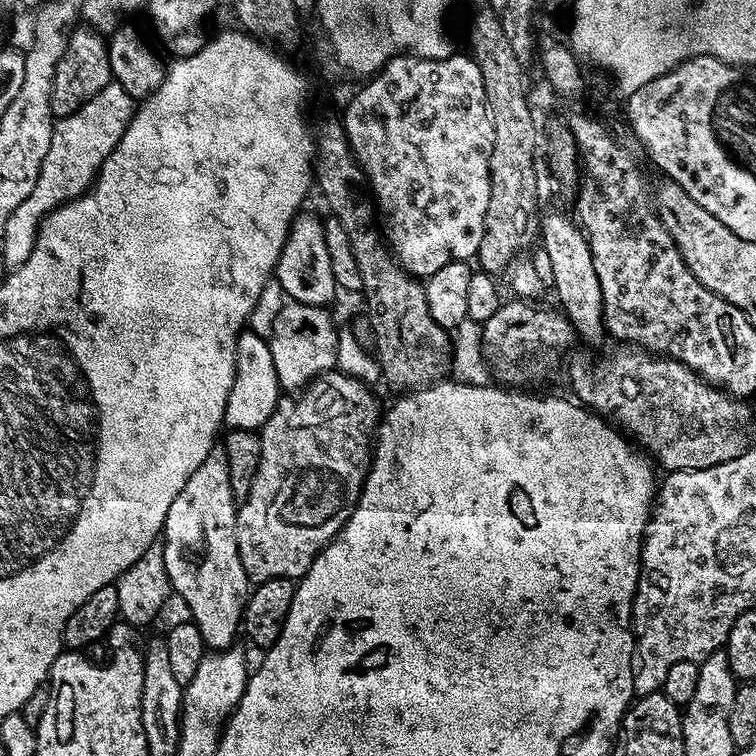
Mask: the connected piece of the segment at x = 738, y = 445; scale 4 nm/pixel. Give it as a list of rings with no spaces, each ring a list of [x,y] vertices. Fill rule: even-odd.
[[[616,346],[593,368],[586,357],[576,356],[568,364],[568,384],[581,405],[611,417],[668,472],[718,466],[738,458],[749,447],[747,403],[709,384],[682,361],[663,354],[646,352],[639,346]]]

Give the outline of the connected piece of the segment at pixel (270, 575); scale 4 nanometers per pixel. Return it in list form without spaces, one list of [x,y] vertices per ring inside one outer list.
[[[333,370],[317,376],[297,400],[281,399],[274,414],[259,429],[260,461],[248,497],[236,510],[236,545],[246,574],[256,582],[286,578],[296,582],[310,570],[314,558],[350,518],[368,476],[370,449],[382,415],[367,383]]]

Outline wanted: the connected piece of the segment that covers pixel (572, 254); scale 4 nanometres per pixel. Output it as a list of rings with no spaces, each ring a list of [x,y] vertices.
[[[552,212],[541,219],[538,224],[538,240],[550,258],[552,271],[551,291],[556,291],[562,309],[572,329],[581,341],[596,344],[605,339],[604,311],[602,310],[602,288],[598,286],[598,274],[594,274],[594,258],[590,254],[588,239],[578,227],[575,219],[563,216],[560,212]]]

